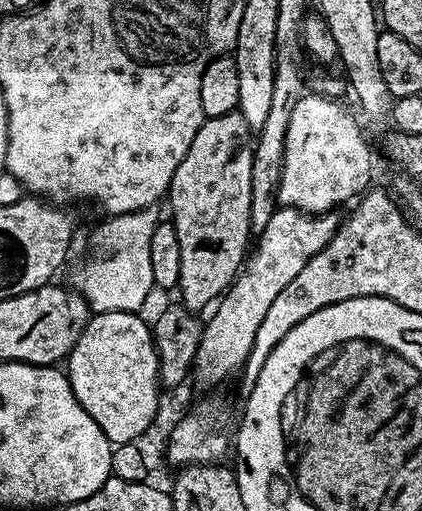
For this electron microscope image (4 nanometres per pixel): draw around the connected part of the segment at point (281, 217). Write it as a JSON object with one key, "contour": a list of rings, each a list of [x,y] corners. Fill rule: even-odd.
{"contour":[[[275,207],[272,218],[268,218],[268,226],[257,233],[256,243],[249,253],[248,259],[229,288],[217,301],[214,313],[202,326],[200,344],[196,350],[196,358],[192,369],[202,384],[218,384],[230,375],[241,373],[246,358],[252,350],[252,342],[256,340],[256,329],[264,314],[268,314],[276,294],[304,270],[311,258],[320,252],[334,236],[340,223],[337,211],[301,212],[299,208]]]}

